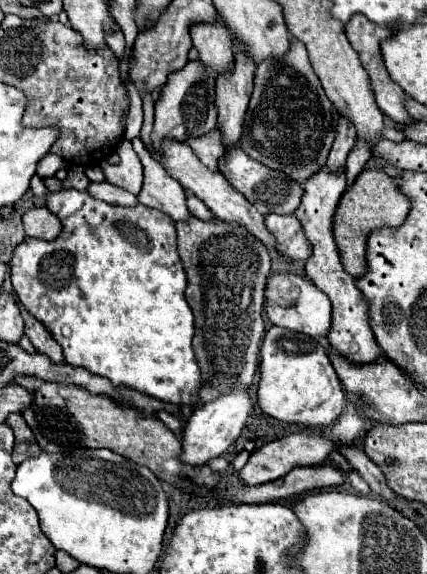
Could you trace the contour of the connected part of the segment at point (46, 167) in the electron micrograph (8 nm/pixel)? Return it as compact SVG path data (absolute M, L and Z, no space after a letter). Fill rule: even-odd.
M49 153L49 155L45 155L45 159L37 165L37 171L35 171L35 173L37 173L41 179L45 179L45 177L55 175L57 169L61 169L61 157Z

